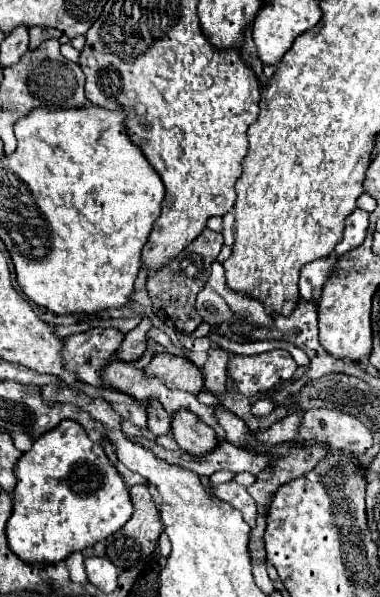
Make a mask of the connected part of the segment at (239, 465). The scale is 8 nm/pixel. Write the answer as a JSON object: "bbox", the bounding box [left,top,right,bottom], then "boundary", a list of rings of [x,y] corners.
{"bbox":[138,437,268,477],"boundary":[[[144,437],[138,441],[142,441],[146,447],[152,447],[152,451],[158,457],[162,457],[164,461],[180,465],[180,467],[190,469],[204,477],[210,477],[212,473],[216,473],[220,469],[228,469],[234,473],[248,471],[252,475],[258,475],[260,471],[264,471],[268,467],[266,457],[262,457],[260,453],[246,453],[246,449],[238,449],[236,445],[230,445],[230,441],[218,441],[216,451],[210,451],[208,455],[202,455],[202,457],[194,457],[190,453],[184,453],[182,449],[168,451],[168,449],[160,447],[158,443],[148,441]]]}

